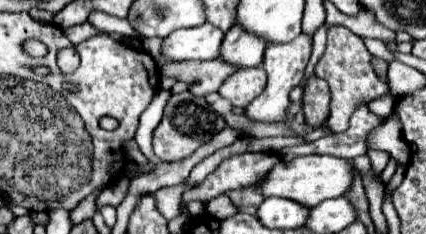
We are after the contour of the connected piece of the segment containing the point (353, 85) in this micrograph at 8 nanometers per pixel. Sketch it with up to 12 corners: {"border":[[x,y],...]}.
{"border":[[344,26],[328,30],[316,76],[332,92],[328,128],[384,94],[372,54]]}

